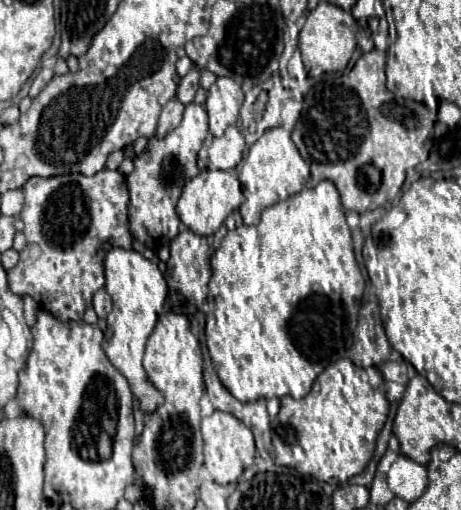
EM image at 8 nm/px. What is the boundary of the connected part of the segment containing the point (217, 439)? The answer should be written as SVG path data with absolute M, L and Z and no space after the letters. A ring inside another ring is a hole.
M214 411L210 417L204 417L202 435L204 435L204 465L216 483L220 485L234 483L242 475L242 471L254 463L256 447L252 431L234 415L224 411Z

